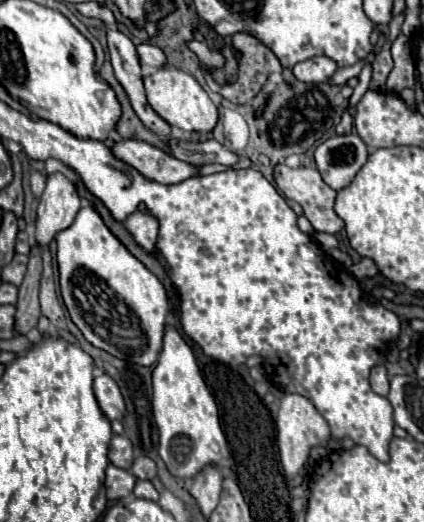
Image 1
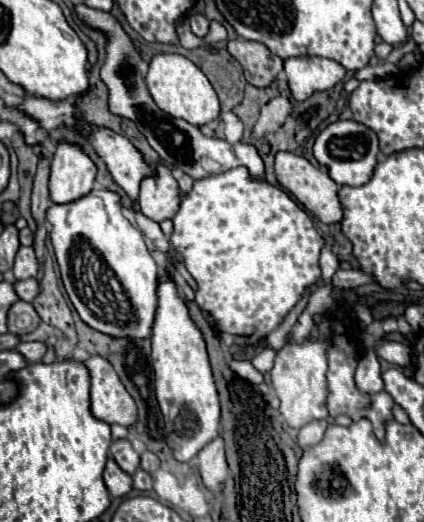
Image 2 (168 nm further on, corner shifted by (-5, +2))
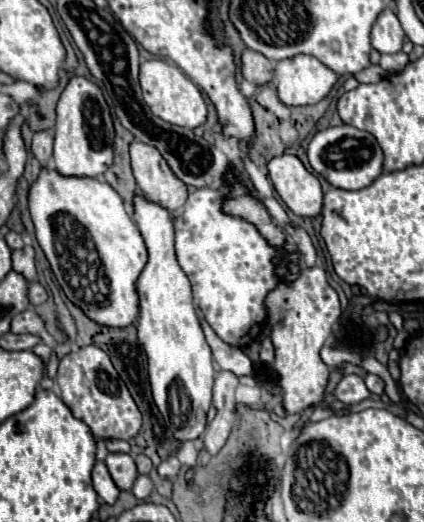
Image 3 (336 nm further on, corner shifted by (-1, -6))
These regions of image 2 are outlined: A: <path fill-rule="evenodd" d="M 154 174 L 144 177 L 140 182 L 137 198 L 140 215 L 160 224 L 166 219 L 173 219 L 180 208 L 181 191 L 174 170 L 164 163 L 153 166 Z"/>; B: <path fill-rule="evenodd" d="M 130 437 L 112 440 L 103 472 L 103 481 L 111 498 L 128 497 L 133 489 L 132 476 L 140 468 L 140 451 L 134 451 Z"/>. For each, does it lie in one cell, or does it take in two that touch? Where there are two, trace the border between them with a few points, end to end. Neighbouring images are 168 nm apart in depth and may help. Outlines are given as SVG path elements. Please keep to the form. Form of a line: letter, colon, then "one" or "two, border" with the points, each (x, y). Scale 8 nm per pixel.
A: one
B: two, border (108, 455), (119, 466), (131, 476)

